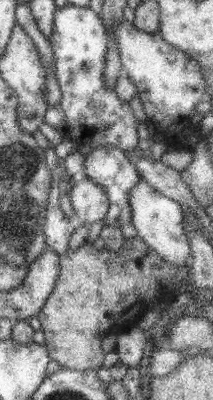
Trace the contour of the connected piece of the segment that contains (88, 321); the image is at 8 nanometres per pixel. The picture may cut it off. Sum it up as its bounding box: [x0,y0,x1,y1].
[38,237,192,370]

